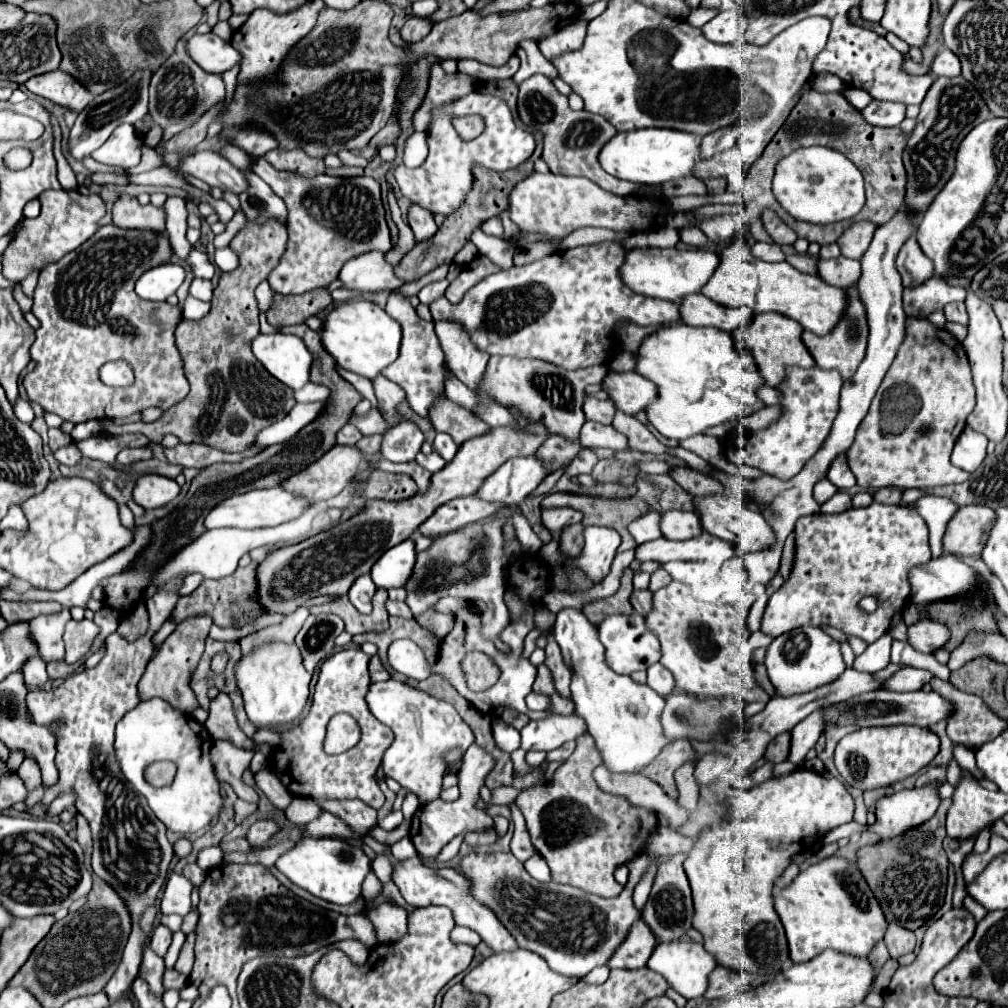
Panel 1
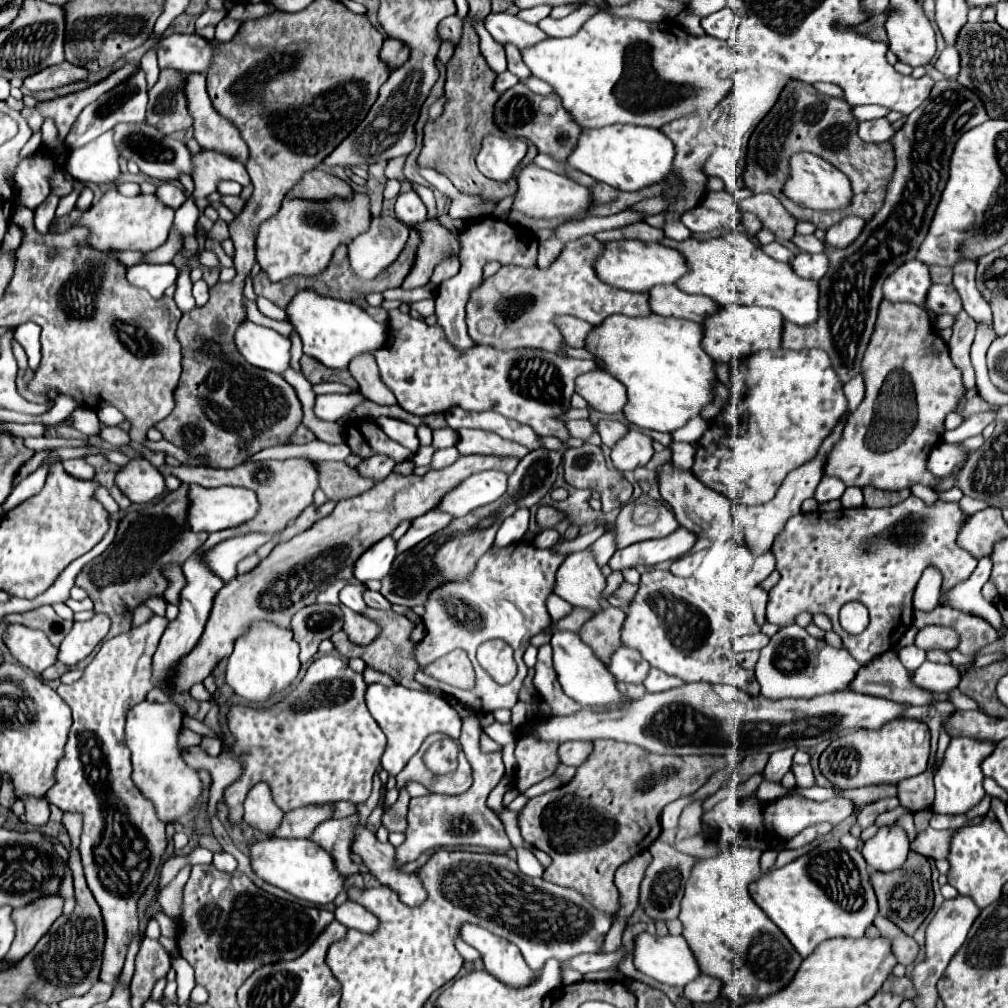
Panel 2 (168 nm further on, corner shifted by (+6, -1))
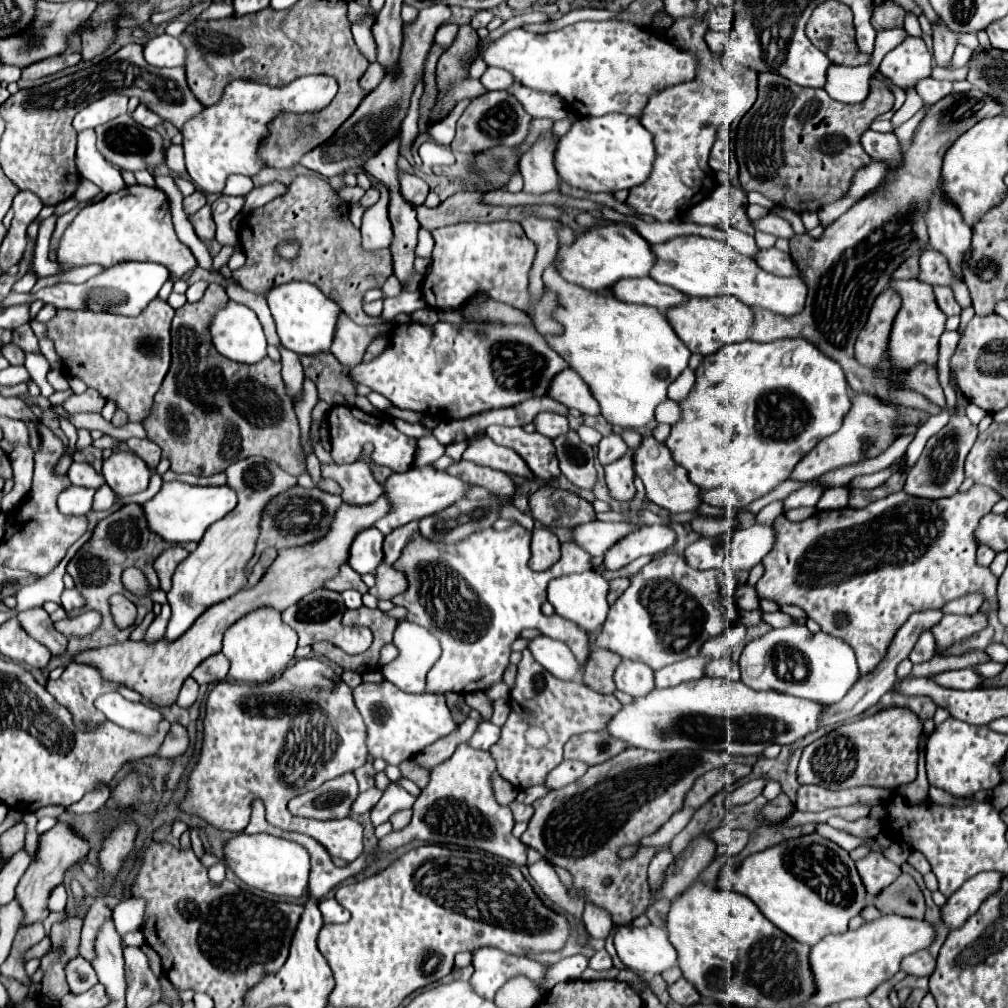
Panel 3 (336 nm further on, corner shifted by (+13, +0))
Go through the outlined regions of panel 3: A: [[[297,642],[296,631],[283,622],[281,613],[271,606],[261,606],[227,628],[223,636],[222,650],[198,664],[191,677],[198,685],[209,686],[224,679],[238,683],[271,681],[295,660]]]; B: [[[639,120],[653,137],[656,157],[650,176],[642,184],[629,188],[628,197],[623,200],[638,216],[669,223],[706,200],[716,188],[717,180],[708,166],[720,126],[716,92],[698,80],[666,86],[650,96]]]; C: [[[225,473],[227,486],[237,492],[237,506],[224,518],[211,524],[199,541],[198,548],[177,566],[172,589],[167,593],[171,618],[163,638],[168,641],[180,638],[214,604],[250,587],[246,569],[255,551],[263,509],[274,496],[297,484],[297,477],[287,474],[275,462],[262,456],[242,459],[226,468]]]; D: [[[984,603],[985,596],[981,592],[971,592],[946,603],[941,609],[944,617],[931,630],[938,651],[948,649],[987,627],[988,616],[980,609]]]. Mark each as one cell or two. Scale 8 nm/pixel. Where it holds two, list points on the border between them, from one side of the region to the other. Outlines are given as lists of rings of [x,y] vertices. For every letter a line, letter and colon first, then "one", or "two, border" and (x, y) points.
A: two, border (221, 650), (230, 663), (226, 674), (227, 678)
B: one
C: one
D: two, border (979, 609), (969, 614), (946, 613), (944, 615)

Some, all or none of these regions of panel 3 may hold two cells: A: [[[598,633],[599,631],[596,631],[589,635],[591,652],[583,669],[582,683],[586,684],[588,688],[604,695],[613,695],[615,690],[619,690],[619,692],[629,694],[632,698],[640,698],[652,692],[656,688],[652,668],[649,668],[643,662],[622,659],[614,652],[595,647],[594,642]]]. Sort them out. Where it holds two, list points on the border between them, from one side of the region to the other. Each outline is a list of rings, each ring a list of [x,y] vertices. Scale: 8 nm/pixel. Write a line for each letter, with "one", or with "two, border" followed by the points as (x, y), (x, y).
A: two, border (622, 659), (612, 674), (614, 685), (617, 689)

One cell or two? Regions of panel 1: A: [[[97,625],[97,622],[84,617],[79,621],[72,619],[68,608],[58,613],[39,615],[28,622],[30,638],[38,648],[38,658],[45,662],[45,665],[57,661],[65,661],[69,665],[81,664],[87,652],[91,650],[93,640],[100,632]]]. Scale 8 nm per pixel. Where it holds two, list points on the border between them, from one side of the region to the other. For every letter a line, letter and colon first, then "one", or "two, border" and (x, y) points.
A: two, border (72, 619), (64, 626), (62, 633), (65, 647), (64, 660)

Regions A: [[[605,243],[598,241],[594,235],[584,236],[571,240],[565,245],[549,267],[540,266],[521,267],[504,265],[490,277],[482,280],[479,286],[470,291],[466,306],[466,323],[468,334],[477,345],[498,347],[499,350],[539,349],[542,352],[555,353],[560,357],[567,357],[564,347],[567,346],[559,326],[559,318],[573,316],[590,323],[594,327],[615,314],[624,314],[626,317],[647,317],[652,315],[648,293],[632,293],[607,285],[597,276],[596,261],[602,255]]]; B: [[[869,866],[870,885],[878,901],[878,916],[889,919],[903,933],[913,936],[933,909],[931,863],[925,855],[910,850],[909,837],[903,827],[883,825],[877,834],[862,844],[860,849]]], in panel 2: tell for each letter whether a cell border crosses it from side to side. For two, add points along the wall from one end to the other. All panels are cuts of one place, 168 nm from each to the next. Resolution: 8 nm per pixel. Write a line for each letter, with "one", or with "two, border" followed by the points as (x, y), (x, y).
A: one
B: two, border (909, 849), (905, 860), (900, 866), (887, 871), (869, 869)

